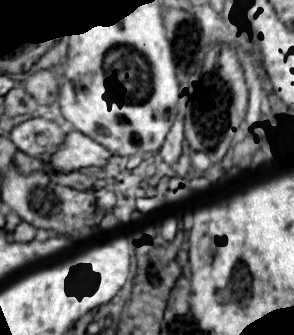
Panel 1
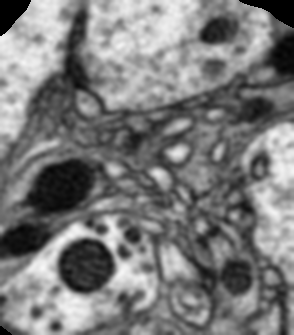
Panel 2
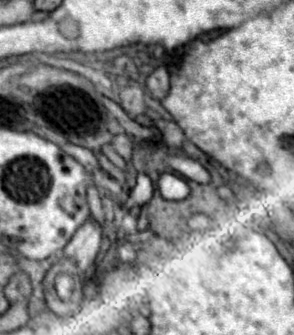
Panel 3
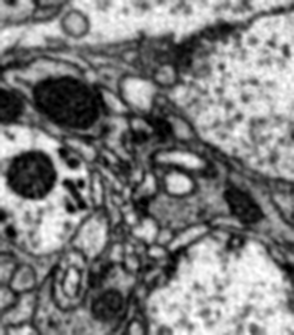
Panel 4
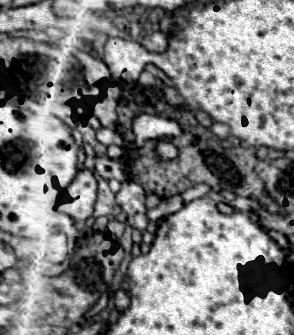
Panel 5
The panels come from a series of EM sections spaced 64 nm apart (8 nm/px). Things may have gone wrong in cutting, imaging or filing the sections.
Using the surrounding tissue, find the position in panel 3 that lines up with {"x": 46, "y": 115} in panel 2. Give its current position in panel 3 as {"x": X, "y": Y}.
{"x": 124, "y": 59}

